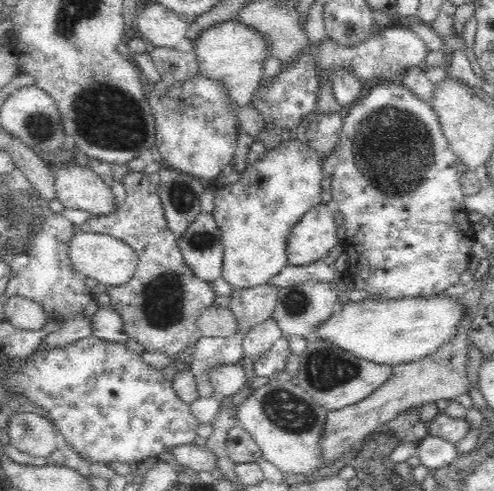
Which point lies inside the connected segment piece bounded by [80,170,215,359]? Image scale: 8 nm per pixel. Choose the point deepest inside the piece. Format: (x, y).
(160, 307)

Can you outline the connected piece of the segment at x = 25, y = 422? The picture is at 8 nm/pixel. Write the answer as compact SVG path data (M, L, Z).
M18 411L12 414L5 432L10 437L9 444L28 456L48 458L56 450L58 432L55 426L36 413Z

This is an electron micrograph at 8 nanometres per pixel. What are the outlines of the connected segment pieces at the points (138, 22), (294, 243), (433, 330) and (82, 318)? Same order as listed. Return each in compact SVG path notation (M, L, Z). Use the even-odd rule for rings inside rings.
M150 4L138 14L133 27L144 40L158 48L177 48L191 51L193 44L188 39L189 23L162 4Z
M318 204L304 214L287 238L287 264L308 266L328 256L340 242L336 235L333 206Z
M434 295L391 300L369 297L337 307L314 333L316 337L330 341L355 357L394 367L426 358L440 350L440 346L448 344L458 332L462 314L464 305L454 296Z
M84 314L76 315L65 320L56 332L48 334L43 342L40 342L38 349L40 347L63 347L87 336L92 336L92 318Z

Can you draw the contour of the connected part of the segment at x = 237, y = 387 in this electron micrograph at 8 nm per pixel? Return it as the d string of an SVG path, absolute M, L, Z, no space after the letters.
M230 364L214 366L208 376L208 383L214 386L214 393L229 401L234 394L238 394L248 380L241 365Z

